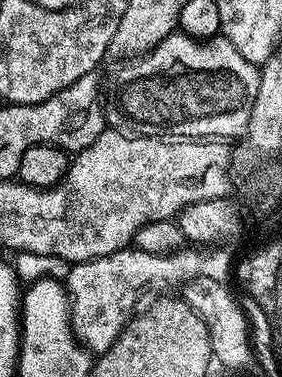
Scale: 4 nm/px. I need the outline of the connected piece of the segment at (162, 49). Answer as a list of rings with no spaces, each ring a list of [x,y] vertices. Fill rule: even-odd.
[[[175,33],[164,37],[157,43],[151,51],[145,52],[138,57],[130,57],[122,63],[110,75],[110,80],[104,83],[104,114],[107,124],[111,128],[118,129],[123,126],[122,122],[127,119],[130,123],[135,123],[138,129],[153,129],[158,133],[165,133],[170,137],[181,137],[184,139],[206,139],[207,137],[217,137],[219,140],[229,140],[229,135],[241,136],[246,130],[248,121],[252,117],[252,105],[256,101],[256,89],[258,88],[259,68],[253,63],[249,63],[240,53],[236,53],[236,45],[232,45],[228,40],[221,37],[203,39],[201,41],[193,39],[190,35]]]

